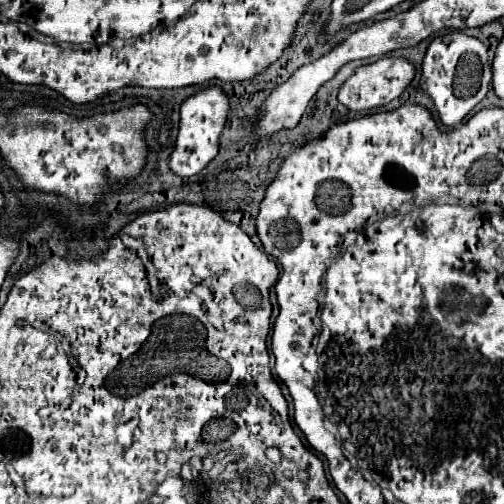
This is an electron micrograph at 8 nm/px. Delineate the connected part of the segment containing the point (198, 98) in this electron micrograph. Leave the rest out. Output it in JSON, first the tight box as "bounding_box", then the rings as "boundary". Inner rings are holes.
{"bounding_box":[169,86,229,178],"boundary":[[[215,86],[201,90],[183,102],[179,136],[175,142],[175,150],[169,156],[169,168],[175,176],[181,176],[181,178],[195,176],[217,156],[217,142],[219,142],[219,134],[225,128],[227,112],[229,112],[229,98],[225,92],[221,92]]]}

